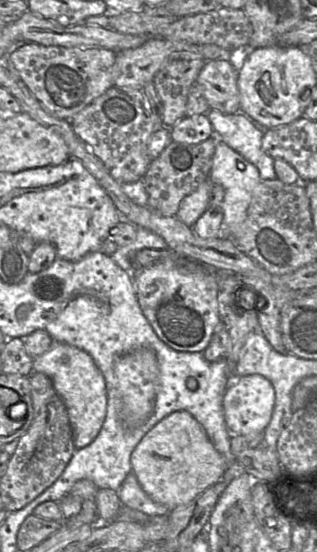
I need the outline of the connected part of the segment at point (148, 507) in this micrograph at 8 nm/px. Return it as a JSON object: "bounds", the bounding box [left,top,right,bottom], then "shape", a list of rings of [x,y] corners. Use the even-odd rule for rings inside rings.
{"bounds":[118,471,169,516],"shape":[[[130,471],[118,490],[122,505],[138,510],[150,516],[167,515],[169,508],[154,502],[141,488],[135,474]]]}

